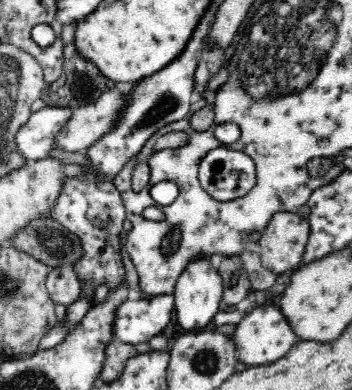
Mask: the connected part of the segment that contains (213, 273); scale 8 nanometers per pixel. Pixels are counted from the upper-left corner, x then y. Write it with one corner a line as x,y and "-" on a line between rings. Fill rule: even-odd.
193,258
186,267
186,270
179,276
174,295
175,319
181,327
181,333
196,332
205,328
214,321
219,311
219,302
223,297
223,280
217,270
211,268
209,258

